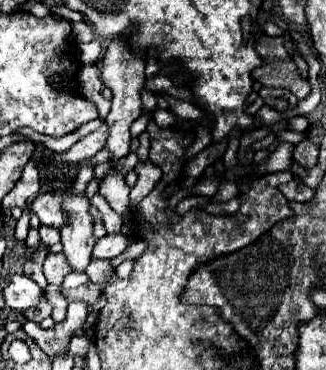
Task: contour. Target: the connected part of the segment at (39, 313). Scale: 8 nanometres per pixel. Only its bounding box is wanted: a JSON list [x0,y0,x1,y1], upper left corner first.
[19,294,51,324]

